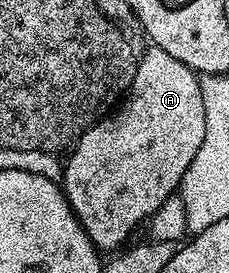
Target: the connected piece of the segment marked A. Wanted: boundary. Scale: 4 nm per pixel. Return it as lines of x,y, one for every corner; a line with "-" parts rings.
155,45
149,48
145,55
139,56
130,94
111,114
86,129
83,137
71,148
68,163
66,159
62,167
64,195
90,241
104,253
123,248
132,230
140,222
141,226
151,219
166,197
179,192
183,174
190,167
205,136
206,114
199,89
201,76
182,65
178,57
170,57
166,49

